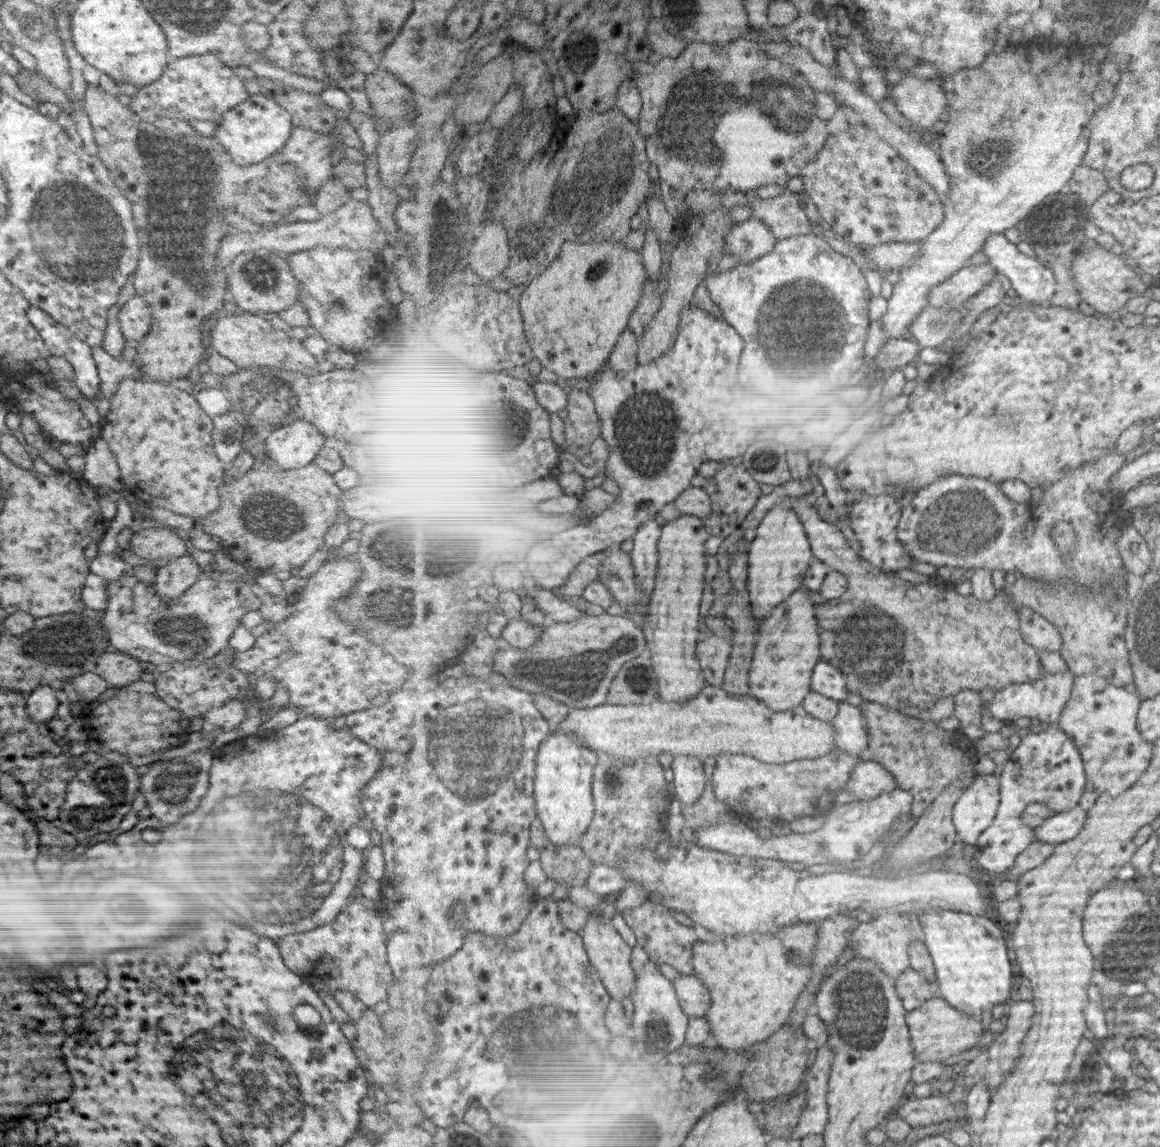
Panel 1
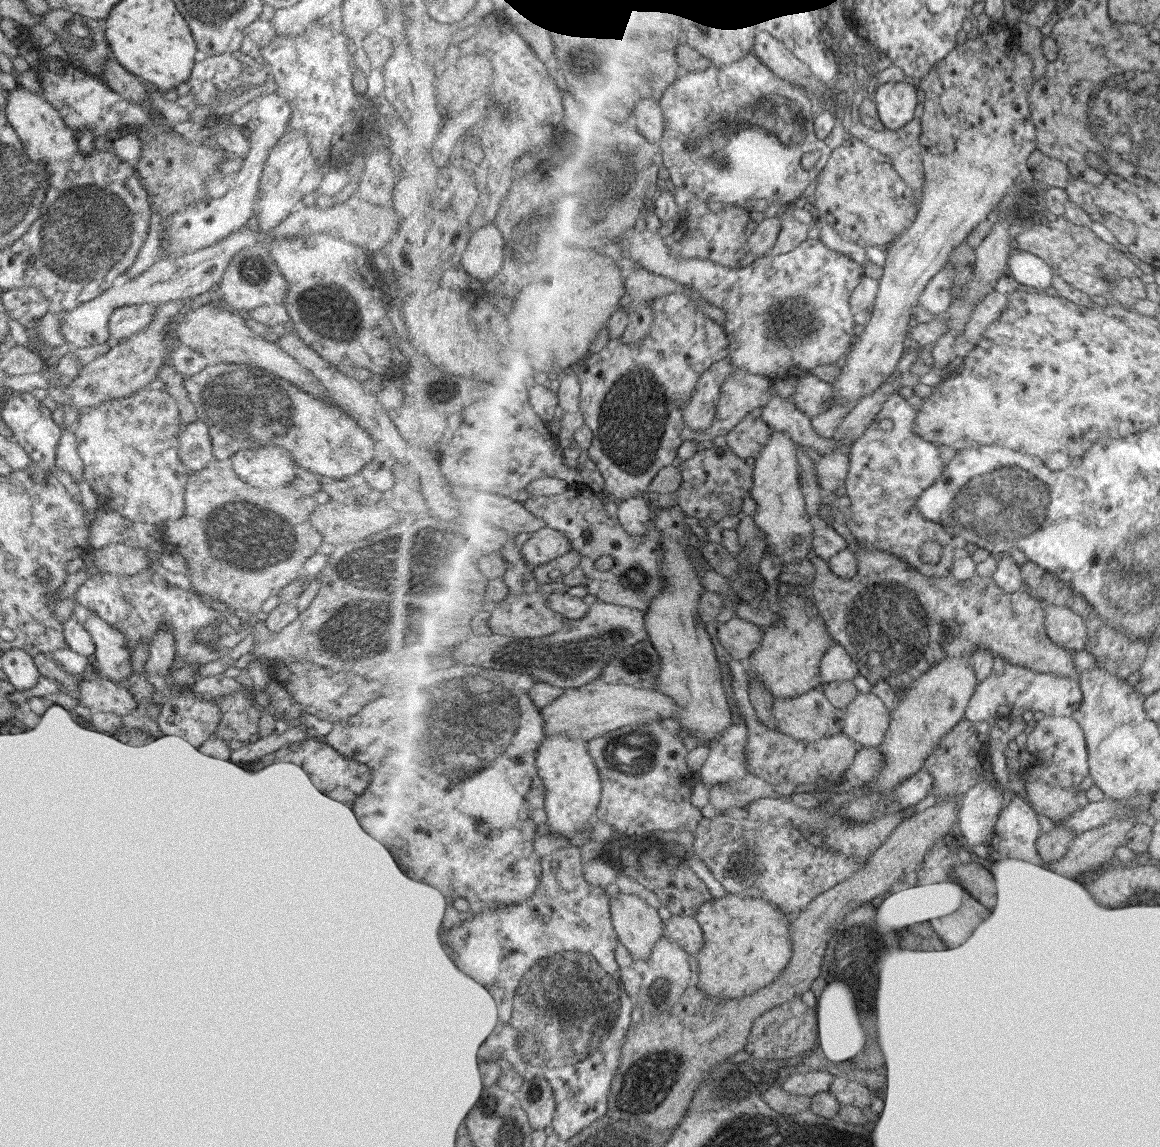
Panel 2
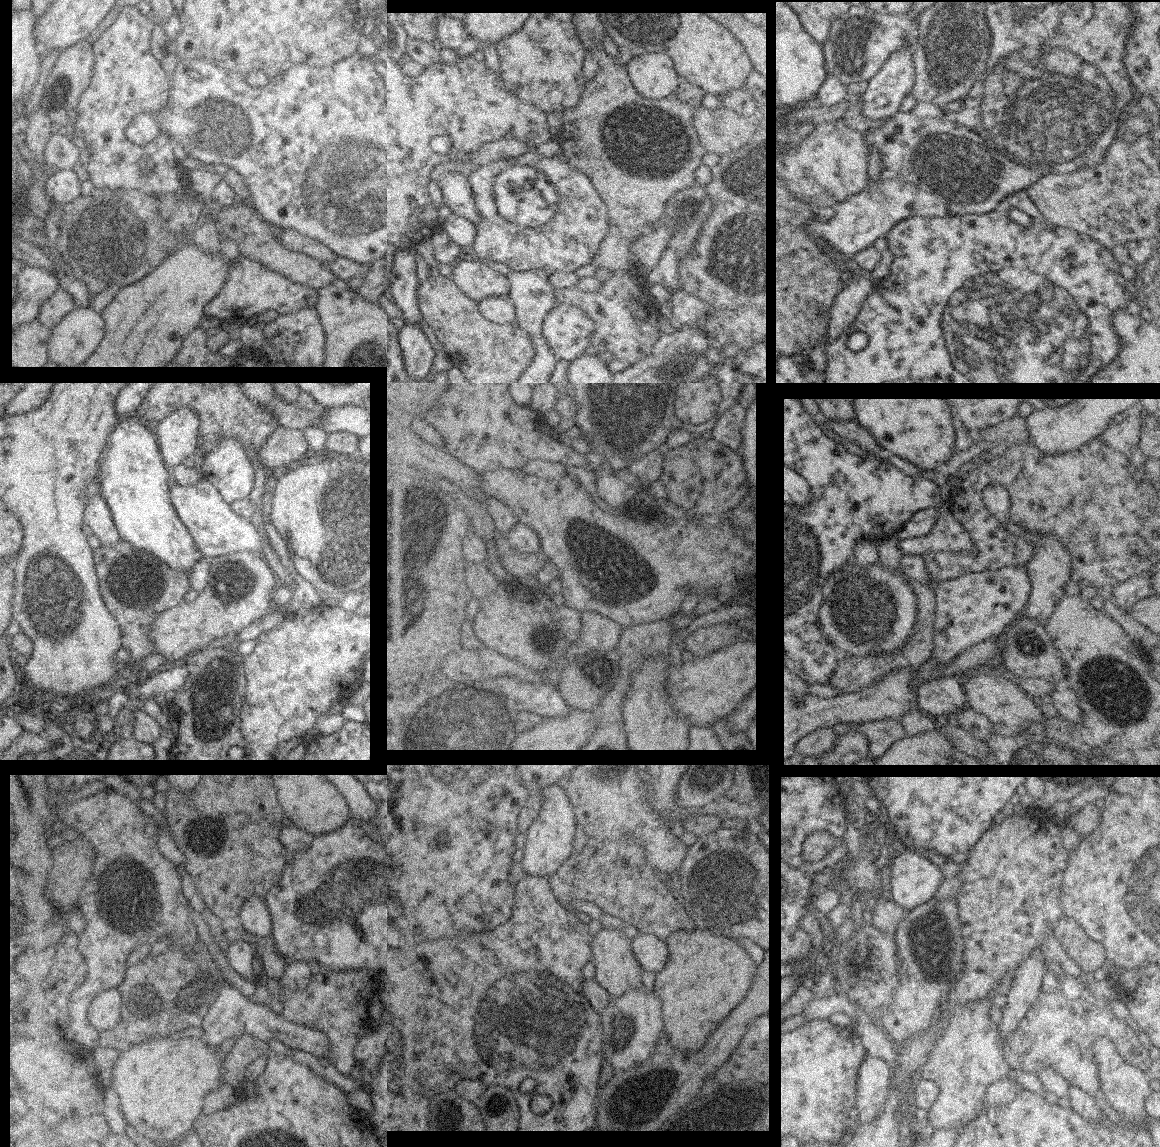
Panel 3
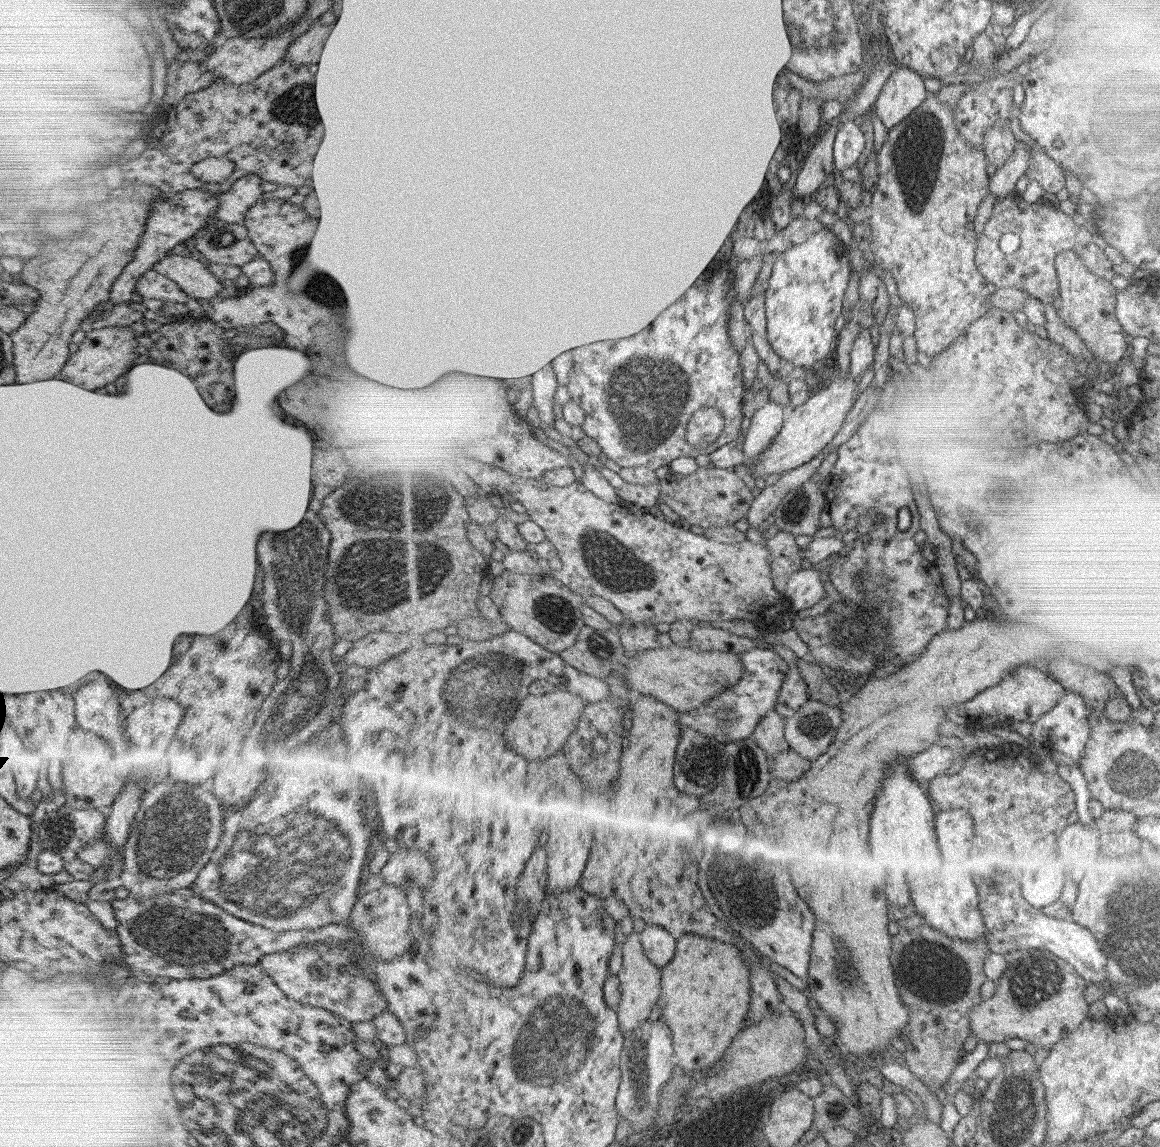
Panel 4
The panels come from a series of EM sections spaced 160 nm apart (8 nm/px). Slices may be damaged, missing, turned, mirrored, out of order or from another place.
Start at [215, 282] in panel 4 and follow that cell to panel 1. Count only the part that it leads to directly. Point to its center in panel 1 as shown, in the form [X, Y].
[247, 340]

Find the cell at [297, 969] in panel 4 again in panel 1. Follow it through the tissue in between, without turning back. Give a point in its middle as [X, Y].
[352, 955]

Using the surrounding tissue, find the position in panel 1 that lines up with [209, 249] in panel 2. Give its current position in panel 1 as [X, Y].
[205, 246]

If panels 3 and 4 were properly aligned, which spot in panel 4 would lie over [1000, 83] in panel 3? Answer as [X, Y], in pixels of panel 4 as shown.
[231, 854]

